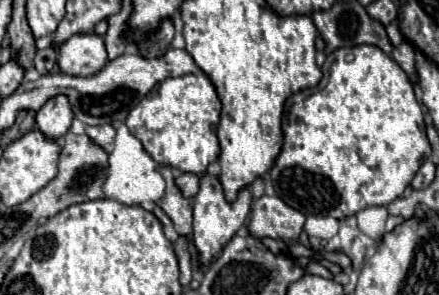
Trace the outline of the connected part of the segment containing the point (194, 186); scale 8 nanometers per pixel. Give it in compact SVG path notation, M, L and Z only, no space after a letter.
M181 173L181 175L177 177L177 185L181 187L183 195L185 195L187 199L191 199L191 197L195 197L197 191L199 191L199 175L195 175L195 173Z

